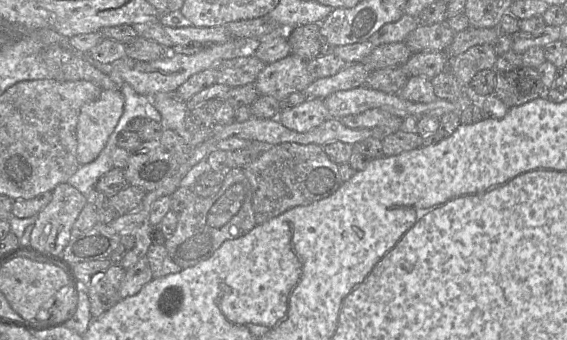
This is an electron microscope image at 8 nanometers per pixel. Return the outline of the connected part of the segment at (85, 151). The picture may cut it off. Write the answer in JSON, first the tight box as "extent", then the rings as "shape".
{"extent":[77,89,125,165],"shape":[[[118,89],[102,90],[97,100],[84,104],[77,124],[77,160],[85,165],[105,147],[124,110],[125,99]]]}

